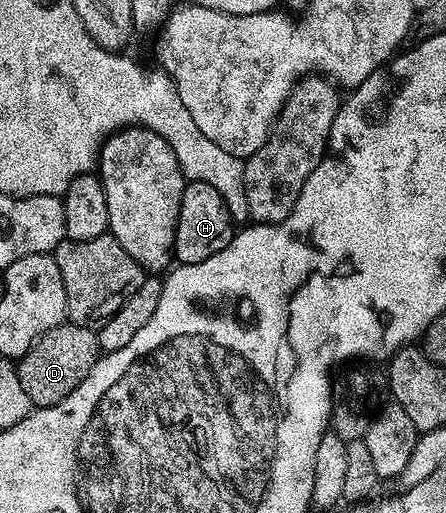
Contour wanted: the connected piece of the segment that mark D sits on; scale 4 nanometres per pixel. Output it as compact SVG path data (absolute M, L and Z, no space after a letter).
M64 321L61 325L49 329L49 333L40 337L31 346L29 353L25 353L22 359L18 360L21 389L25 389L25 397L29 397L35 407L52 407L65 401L65 397L69 397L69 393L73 393L73 389L77 389L77 385L81 385L85 377L89 377L99 358L101 352L98 334L92 328Z

